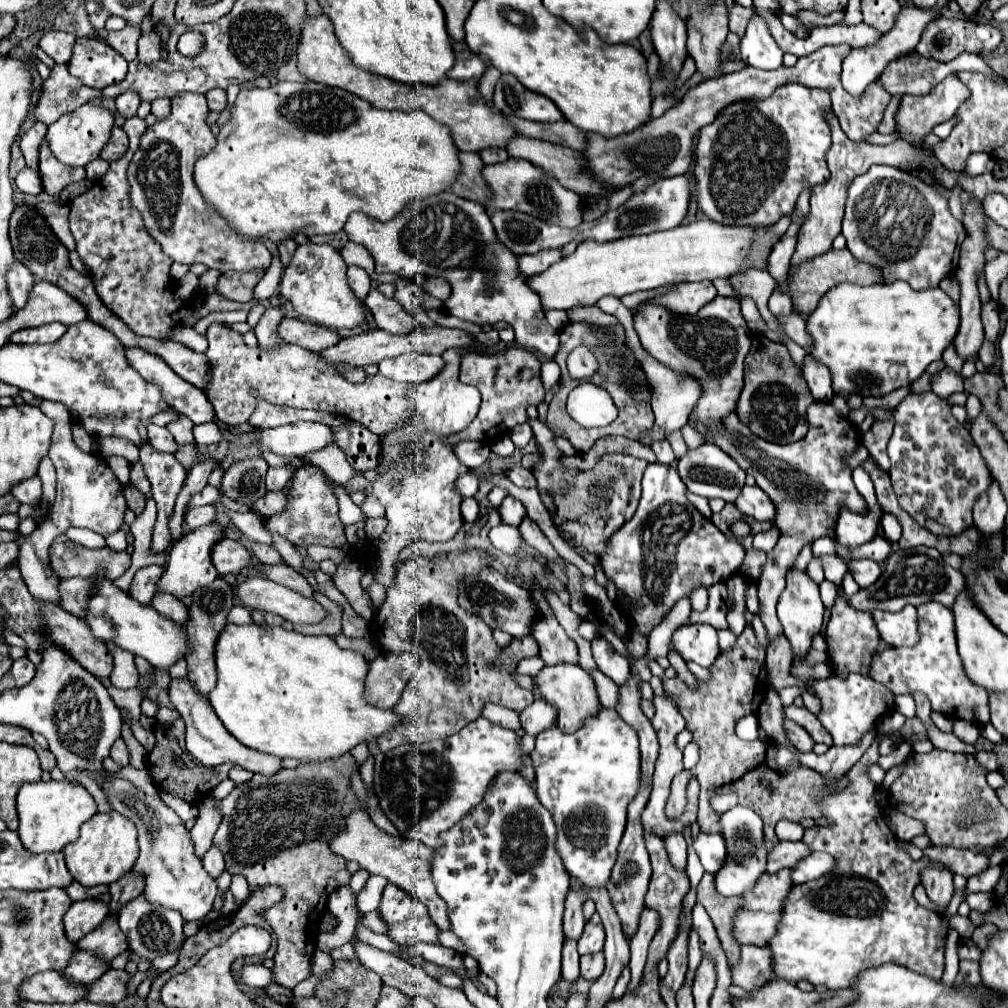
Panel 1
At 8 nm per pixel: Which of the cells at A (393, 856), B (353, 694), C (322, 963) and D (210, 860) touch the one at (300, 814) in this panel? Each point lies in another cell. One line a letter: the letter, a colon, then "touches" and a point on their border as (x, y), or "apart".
A: touches (336, 835)
B: touches (325, 759)
C: touches (311, 962)
D: touches (222, 855)

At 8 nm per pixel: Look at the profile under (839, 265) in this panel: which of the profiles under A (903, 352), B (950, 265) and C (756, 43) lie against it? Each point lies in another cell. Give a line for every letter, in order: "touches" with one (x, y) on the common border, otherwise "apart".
A: touches (837, 285)
B: touches (866, 262)
C: apart

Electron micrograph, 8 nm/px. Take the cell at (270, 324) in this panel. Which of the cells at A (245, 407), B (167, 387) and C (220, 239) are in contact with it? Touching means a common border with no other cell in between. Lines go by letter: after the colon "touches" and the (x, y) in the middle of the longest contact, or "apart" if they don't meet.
A: touches (269, 347)
B: apart
C: apart

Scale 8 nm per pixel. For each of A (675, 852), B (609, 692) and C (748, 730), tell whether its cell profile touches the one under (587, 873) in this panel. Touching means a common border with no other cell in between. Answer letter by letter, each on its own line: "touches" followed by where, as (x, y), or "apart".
A: apart
B: touches (608, 708)
C: apart

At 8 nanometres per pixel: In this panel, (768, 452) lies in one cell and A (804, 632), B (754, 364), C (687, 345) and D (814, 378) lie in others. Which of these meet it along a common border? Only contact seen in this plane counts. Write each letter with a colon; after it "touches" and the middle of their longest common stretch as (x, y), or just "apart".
A: touches (778, 600)
B: touches (773, 441)
C: touches (718, 422)
D: touches (821, 401)

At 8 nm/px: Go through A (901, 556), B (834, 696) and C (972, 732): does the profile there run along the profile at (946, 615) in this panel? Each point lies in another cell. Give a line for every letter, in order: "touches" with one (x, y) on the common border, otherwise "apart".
A: touches (935, 601)
B: touches (881, 683)
C: touches (967, 720)

